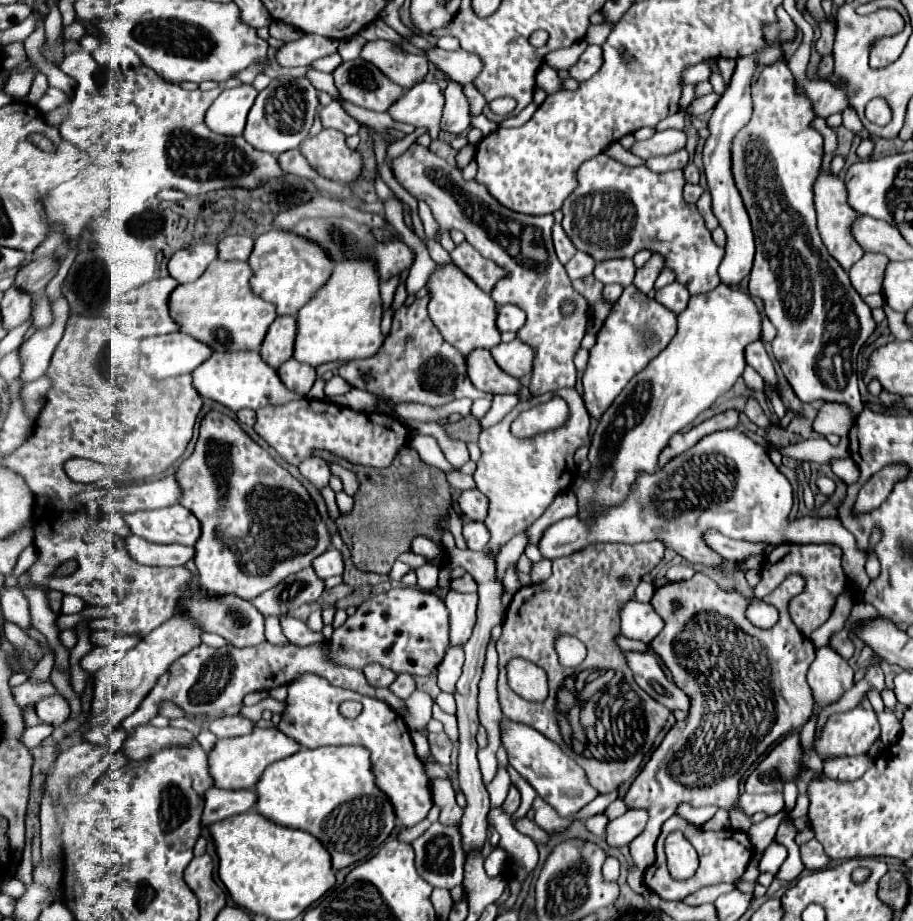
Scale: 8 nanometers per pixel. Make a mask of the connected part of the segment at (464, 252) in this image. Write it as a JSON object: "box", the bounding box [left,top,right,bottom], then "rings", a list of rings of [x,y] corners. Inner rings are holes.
{"box":[451,244,507,292],"rings":[[[459,244],[451,252],[451,260],[485,292],[491,292],[497,280],[503,280],[507,276],[507,272],[501,272],[497,264],[485,260],[471,244]]]}

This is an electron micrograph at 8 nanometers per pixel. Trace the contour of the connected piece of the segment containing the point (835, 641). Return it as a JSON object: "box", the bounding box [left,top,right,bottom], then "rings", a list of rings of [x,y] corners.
{"box":[830,630,855,660],"rings":[[[841,630],[831,637],[830,646],[846,660],[854,655],[855,646],[845,630]]]}

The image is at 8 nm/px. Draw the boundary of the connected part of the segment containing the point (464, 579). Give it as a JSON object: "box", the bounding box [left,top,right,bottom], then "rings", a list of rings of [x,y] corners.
{"box":[450,573,477,592],"rings":[[[468,573],[453,579],[450,583],[450,587],[460,592],[476,592],[477,589],[475,580]]]}

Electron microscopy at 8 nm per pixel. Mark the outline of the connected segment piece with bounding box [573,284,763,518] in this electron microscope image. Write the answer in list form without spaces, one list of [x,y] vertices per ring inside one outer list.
[[[719,284],[713,292],[691,296],[689,306],[679,316],[679,330],[669,346],[643,370],[639,372],[625,390],[617,396],[609,412],[603,414],[589,448],[589,478],[577,480],[573,484],[573,492],[579,500],[579,516],[589,518],[595,512],[619,504],[627,494],[639,470],[655,472],[657,470],[657,456],[667,446],[669,438],[691,424],[703,410],[707,410],[719,396],[723,396],[737,378],[745,370],[745,346],[753,344],[753,340],[761,340],[761,324],[763,312],[757,308],[753,298],[739,288]]]

